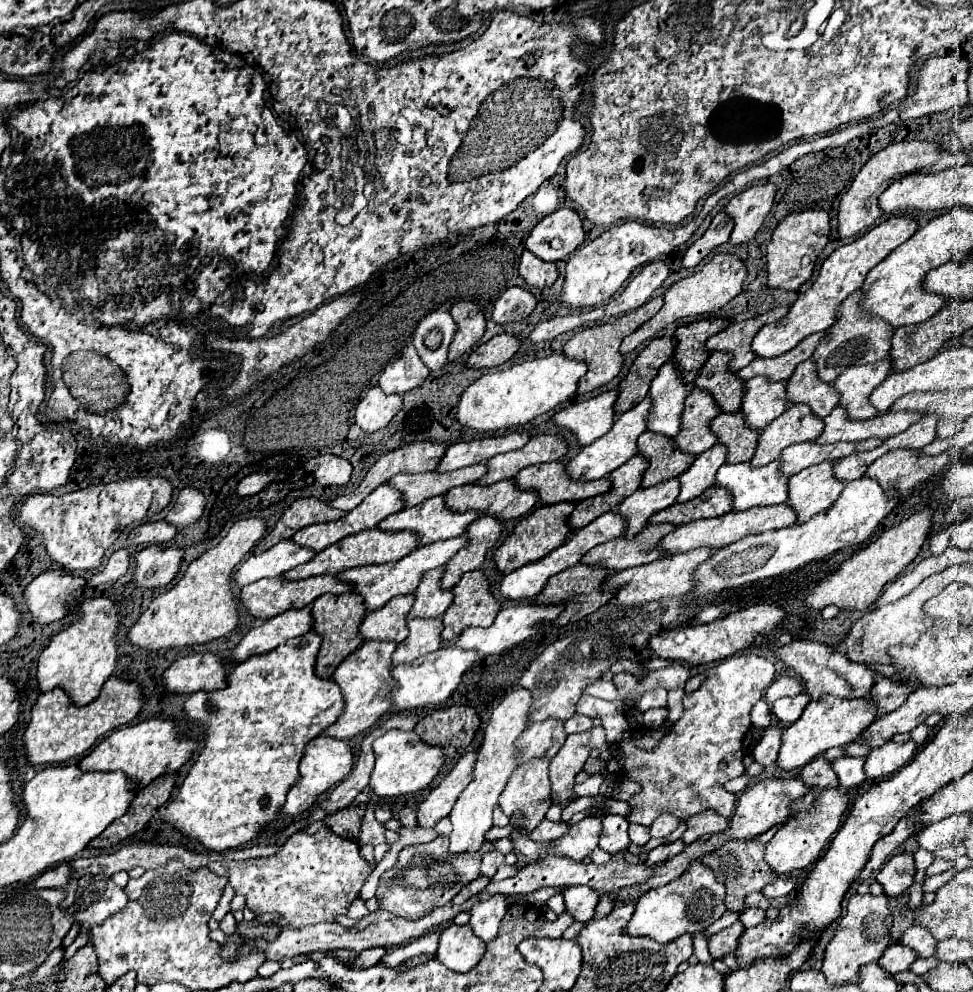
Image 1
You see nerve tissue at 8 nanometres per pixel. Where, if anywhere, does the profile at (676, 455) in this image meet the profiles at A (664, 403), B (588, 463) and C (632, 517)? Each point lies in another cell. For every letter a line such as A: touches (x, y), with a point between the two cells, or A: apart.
A: touches (660, 433)
B: touches (637, 441)
C: touches (659, 482)

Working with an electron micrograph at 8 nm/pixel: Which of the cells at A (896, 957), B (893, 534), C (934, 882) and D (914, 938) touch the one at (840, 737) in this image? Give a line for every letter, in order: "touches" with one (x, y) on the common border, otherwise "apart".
A: apart
B: apart
C: apart
D: apart

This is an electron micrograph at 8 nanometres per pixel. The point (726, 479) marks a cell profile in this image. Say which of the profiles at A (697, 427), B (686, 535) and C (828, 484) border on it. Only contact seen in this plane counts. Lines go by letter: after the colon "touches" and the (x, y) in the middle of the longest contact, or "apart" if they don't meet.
A: apart
B: touches (759, 505)
C: touches (787, 489)

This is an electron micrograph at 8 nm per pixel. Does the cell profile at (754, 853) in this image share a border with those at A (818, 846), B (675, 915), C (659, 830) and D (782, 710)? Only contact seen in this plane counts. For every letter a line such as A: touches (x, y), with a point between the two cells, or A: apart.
A: touches (766, 864)
B: touches (724, 896)
C: apart
D: apart

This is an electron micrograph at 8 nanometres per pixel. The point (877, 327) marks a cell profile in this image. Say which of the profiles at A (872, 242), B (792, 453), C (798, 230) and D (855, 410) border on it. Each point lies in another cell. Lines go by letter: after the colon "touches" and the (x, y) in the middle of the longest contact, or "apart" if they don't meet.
A: touches (839, 309)
B: apart
C: apart
D: touches (859, 364)

